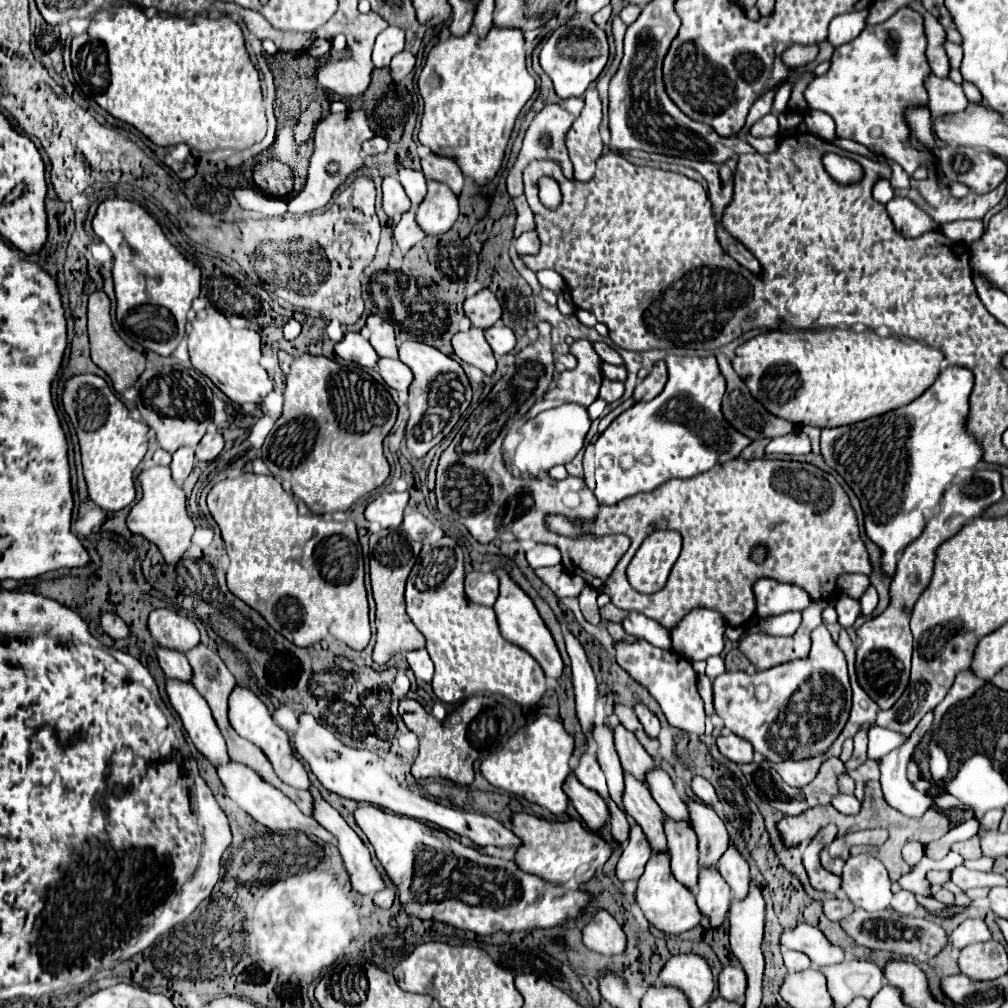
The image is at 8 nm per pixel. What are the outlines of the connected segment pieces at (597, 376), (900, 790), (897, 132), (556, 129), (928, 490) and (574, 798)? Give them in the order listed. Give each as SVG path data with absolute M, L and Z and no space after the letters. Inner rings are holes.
M587 340L575 341L570 347L574 350L572 355L576 355L578 359L578 367L572 371L562 371L558 387L550 389L544 399L528 411L526 419L564 403L578 403L582 407L588 407L598 399L602 385L602 359Z
M932 713L924 715L924 719L918 723L918 727L913 731L909 739L902 747L892 750L886 757L880 759L880 771L882 771L882 777L880 777L880 785L882 785L882 793L884 793L884 799L890 807L898 809L902 815L906 817L914 817L914 819L920 819L928 809L932 809L934 805L940 807L940 809L950 809L952 807L959 807L963 810L972 811L971 808L960 802L956 797L952 797L950 793L942 793L942 795L928 795L928 793L922 793L918 789L914 789L914 785L908 781L906 777L906 763L908 759L912 757L915 747L918 745L923 736L929 731L930 723L932 723Z
M900 9L892 19L866 27L854 41L836 47L832 65L826 75L814 77L812 83L804 91L804 99L808 109L820 109L832 115L836 123L836 135L842 139L852 139L856 143L866 145L870 151L890 157L890 161L896 161L904 167L906 173L914 173L920 163L930 165L932 157L928 151L914 149L906 143L910 139L910 131L904 121L904 109L908 105L926 105L928 93L924 87L924 77L930 73L928 61L926 61L926 33L924 33L924 19L914 9Z
M546 105L546 107L544 107L544 109L532 119L532 125L530 125L530 129L527 129L524 136L522 151L520 151L520 155L518 155L518 159L516 159L516 163L514 163L514 167L510 169L510 175L508 175L508 181L506 181L510 197L518 197L518 195L524 193L522 171L524 171L524 167L526 167L532 159L558 159L558 161L562 163L562 167L564 167L564 175L566 175L566 179L574 179L572 161L570 161L570 157L568 157L568 149L566 149L566 145L564 145L566 133L568 133L568 129L572 127L572 121L574 121L574 119L576 119L576 117L574 117L572 113L568 113L566 109L562 109L560 105ZM544 135L550 137L550 145L540 145L540 139L542 139Z
M946 365L936 383L912 403L884 415L864 419L860 423L822 429L822 457L846 479L846 483L858 495L864 511L866 535L882 549L882 571L890 577L896 571L896 559L900 551L922 533L924 509L936 507L954 475L960 469L972 469L984 455L978 439L966 429L970 415L968 397L972 393L973 384L974 375L971 370L958 365Z
M568 773L566 781L564 781L564 793L570 797L572 805L576 807L576 811L582 817L582 821L590 829L598 831L598 829L602 829L608 823L608 807L606 807L606 801L594 789L584 787L576 779L574 773Z

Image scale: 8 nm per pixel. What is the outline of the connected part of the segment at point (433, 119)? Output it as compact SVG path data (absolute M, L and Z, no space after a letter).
M492 27L486 39L480 39L472 31L464 37L446 39L428 53L426 65L418 77L418 91L424 99L424 115L420 121L418 141L430 147L432 153L454 159L464 177L472 177L476 187L484 187L500 171L516 117L532 97L534 89L534 79L526 71L522 31Z

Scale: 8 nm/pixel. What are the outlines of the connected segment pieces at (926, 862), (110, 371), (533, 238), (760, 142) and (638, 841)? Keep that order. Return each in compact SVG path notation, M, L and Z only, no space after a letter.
M926 856L918 863L914 865L906 875L900 877L900 887L902 889L908 889L916 895L924 895L924 897L932 897L930 893L930 883L926 879L926 870L934 869L934 860L928 859Z
M94 291L88 299L88 337L90 337L90 355L92 361L112 379L112 387L116 393L124 393L128 387L136 383L140 373L146 367L146 359L142 353L130 349L114 331L110 319L110 299L104 291Z
M532 229L532 231L526 231L526 233L522 233L516 241L514 241L514 247L516 247L516 251L518 251L518 247L522 249L522 247L526 247L526 251L528 253L520 253L520 255L536 255L538 253L538 249L540 249L540 239L538 239L538 233Z
M748 134L747 141L749 144L761 154L768 154L773 152L778 146L778 139L775 137L769 138L755 138Z
M632 823L630 827L630 837L628 843L622 851L622 857L616 865L616 875L620 881L630 881L630 879L638 879L644 871L646 861L652 855L652 847L642 831L642 827L638 823Z

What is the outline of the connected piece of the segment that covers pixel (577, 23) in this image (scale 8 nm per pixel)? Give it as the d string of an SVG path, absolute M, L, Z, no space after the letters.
M574 15L564 25L560 25L540 51L540 65L552 79L556 95L560 99L580 97L588 85L600 75L608 61L608 41L606 33L586 15Z

